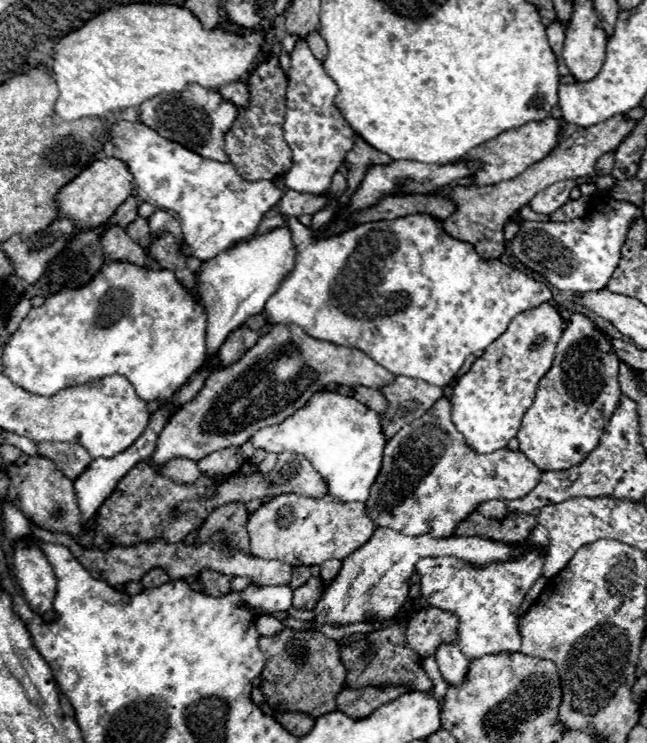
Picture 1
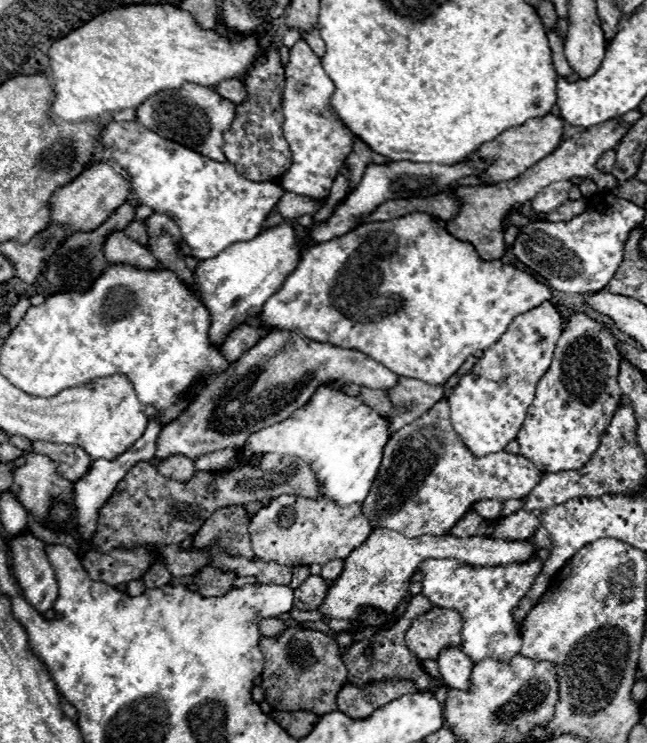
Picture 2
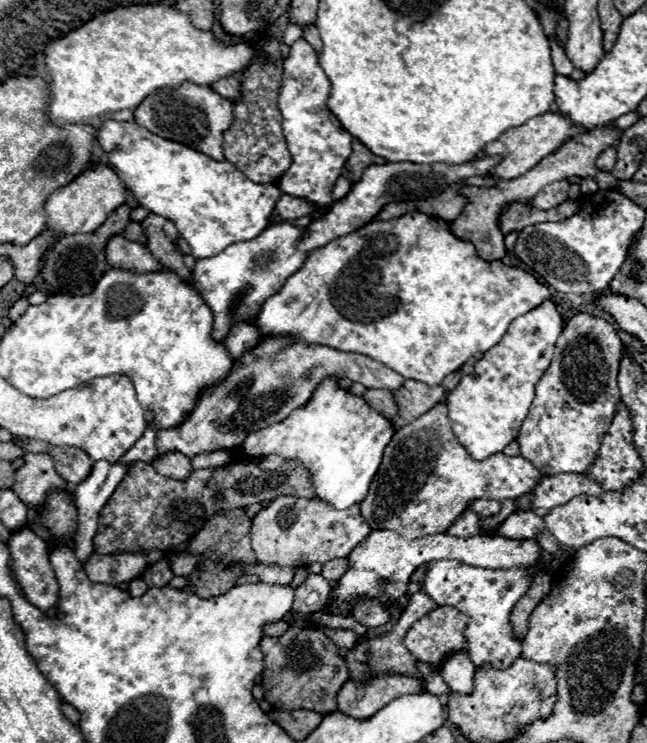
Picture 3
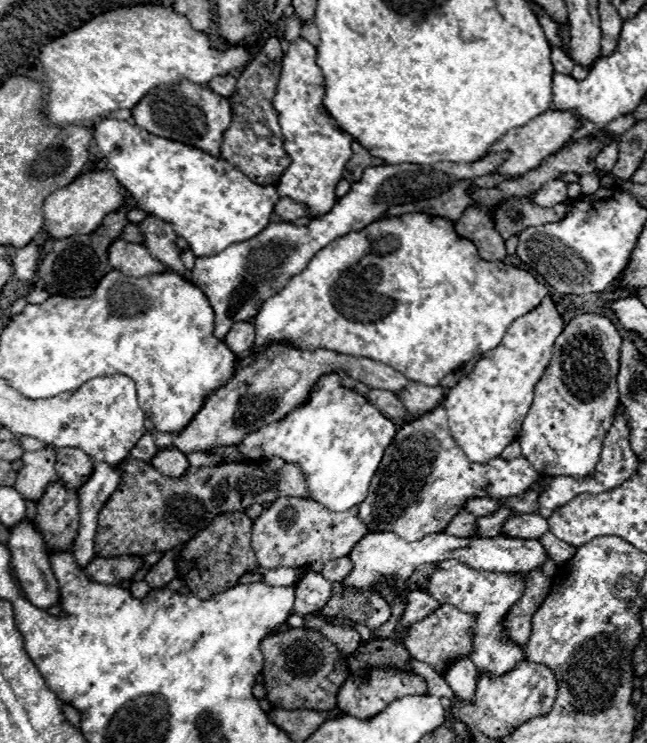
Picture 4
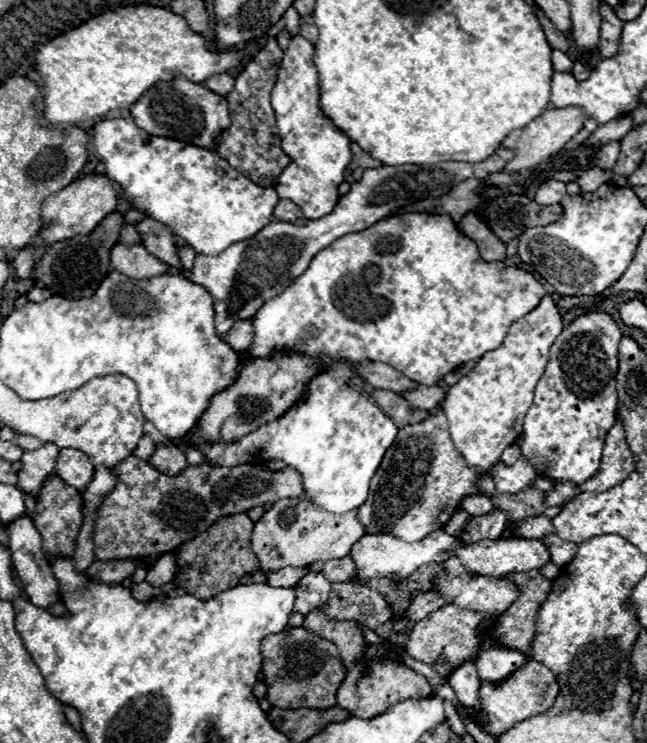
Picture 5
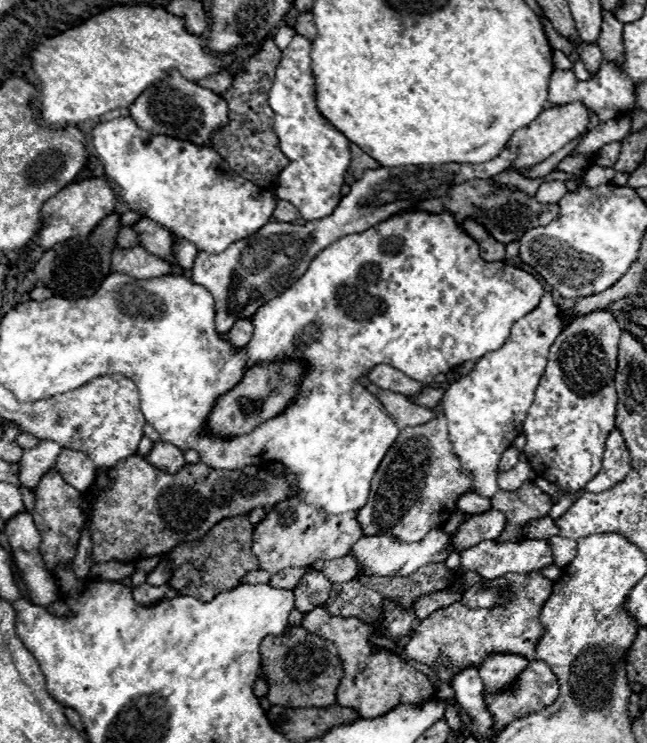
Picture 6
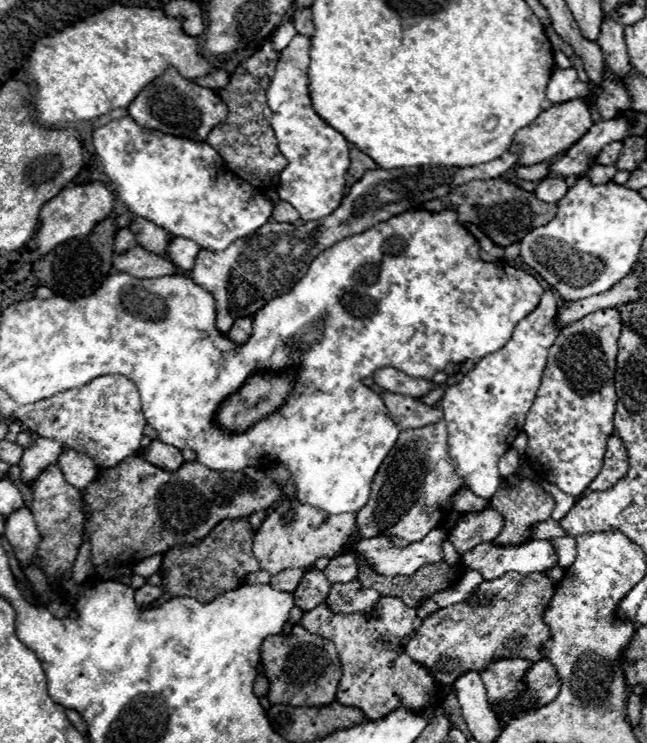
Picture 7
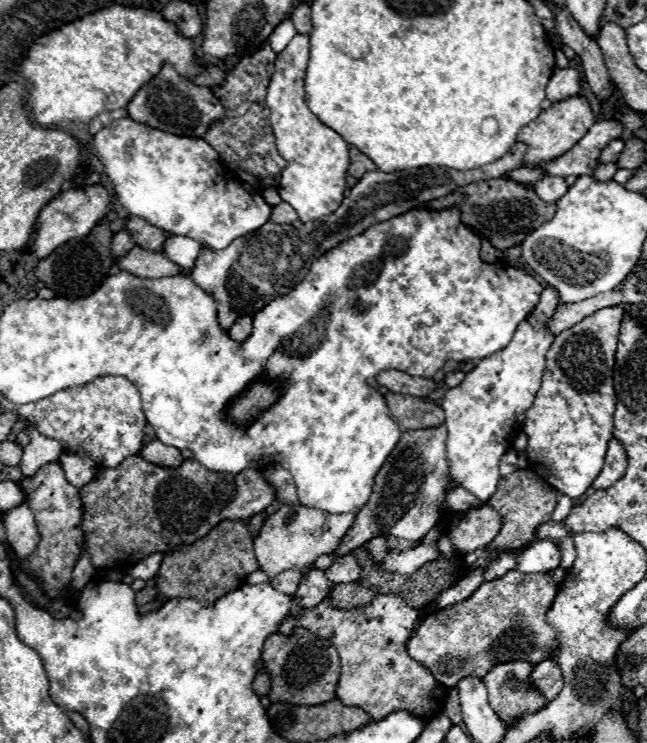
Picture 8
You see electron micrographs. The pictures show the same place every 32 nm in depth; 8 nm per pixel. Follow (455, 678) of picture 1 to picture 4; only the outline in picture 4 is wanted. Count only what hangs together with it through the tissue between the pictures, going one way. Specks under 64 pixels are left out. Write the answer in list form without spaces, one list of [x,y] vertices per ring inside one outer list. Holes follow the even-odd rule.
[[[468,656],[456,658],[444,672],[444,680],[460,698],[470,700],[476,690],[476,666]]]

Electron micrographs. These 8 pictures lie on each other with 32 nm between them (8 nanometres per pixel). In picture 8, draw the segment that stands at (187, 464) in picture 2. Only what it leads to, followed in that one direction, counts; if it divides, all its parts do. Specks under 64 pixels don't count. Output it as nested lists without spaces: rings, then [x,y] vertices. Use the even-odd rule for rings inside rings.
[[[152,440],[150,444],[146,444],[142,450],[140,450],[140,456],[156,466],[166,466],[166,468],[174,468],[178,464],[184,462],[182,454],[178,448],[174,446],[166,446],[162,444],[160,440]]]

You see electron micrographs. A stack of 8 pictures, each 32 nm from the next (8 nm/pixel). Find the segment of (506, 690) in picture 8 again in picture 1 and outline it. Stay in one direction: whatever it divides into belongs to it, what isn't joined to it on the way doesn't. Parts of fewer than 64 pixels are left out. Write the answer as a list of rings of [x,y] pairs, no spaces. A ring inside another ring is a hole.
[[[528,544],[522,558],[514,558],[514,562],[494,562],[490,566],[470,566],[470,562],[462,562],[454,556],[422,558],[422,562],[416,564],[416,574],[420,576],[420,596],[430,606],[456,614],[456,646],[460,646],[462,654],[468,658],[480,658],[502,650],[520,650],[518,608],[522,606],[526,592],[542,576],[542,550],[542,546]]]

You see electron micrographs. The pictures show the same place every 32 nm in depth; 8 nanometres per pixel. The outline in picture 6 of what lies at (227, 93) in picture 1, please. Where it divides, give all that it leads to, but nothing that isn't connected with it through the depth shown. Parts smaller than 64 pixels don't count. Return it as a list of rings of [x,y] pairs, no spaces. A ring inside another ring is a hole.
[[[218,72],[218,74],[212,74],[212,76],[204,78],[198,84],[204,86],[204,88],[210,88],[216,94],[222,94],[222,92],[226,92],[232,86],[232,76],[228,72]]]

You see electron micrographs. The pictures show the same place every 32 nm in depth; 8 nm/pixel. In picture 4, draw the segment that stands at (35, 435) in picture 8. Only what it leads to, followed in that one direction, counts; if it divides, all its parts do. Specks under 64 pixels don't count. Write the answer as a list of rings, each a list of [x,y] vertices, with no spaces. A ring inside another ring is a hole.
[[[52,446],[38,452],[24,452],[22,462],[24,466],[16,472],[14,484],[14,490],[22,496],[22,500],[40,502],[50,484],[64,484],[54,470],[56,458]]]

